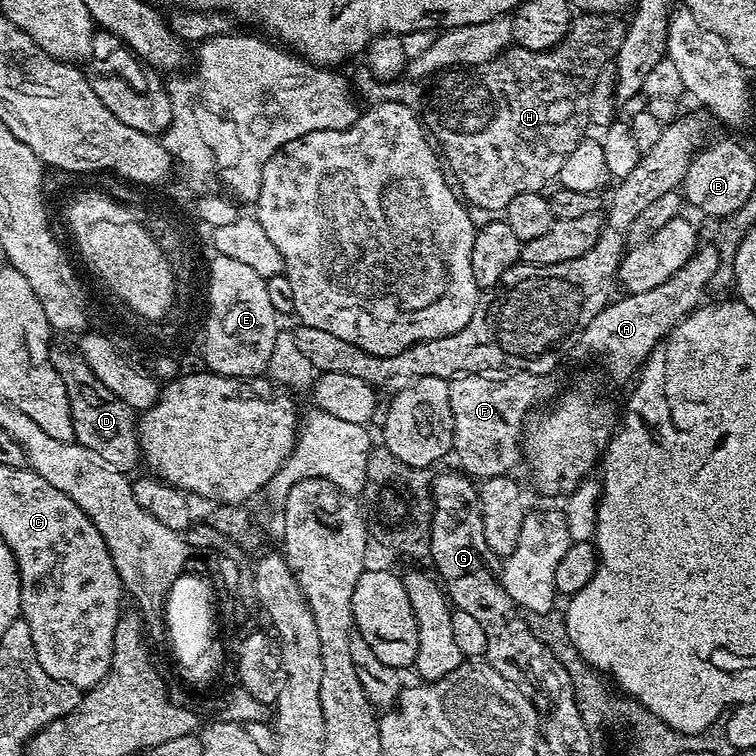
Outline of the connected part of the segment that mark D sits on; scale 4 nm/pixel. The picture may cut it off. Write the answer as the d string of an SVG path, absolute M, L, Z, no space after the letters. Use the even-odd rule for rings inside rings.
M53 339L48 345L48 357L50 366L58 370L58 378L62 378L62 386L66 386L66 394L70 398L75 441L94 450L94 454L99 454L120 472L132 474L136 463L139 465L142 460L137 413L98 380L94 370L90 370L90 366L86 364L86 358L80 353L79 347L68 340L71 339Z

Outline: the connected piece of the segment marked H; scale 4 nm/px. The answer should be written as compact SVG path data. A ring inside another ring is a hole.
M586 12L577 15L573 19L570 30L562 38L562 42L558 42L550 50L535 52L534 50L509 46L498 53L490 62L482 62L473 68L453 68L435 77L434 83L436 85L433 86L432 93L429 94L428 101L424 104L424 112L422 111L422 123L427 135L438 145L439 151L442 153L443 163L446 165L447 171L454 177L454 180L454 175L456 175L457 181L455 180L455 183L458 185L459 195L473 209L485 208L488 212L494 212L490 214L503 213L505 206L510 202L510 198L518 198L518 194L539 192L547 189L547 184L551 180L553 183L559 177L562 170L562 162L566 162L570 150L574 150L574 146L578 146L580 141L585 139L586 132L584 132L584 127L588 128L590 124L588 119L588 95L591 93L591 86L595 76L599 74L604 64L615 61L618 54L618 46L622 46L626 24L623 19L621 21L620 19L621 17L616 14Z

